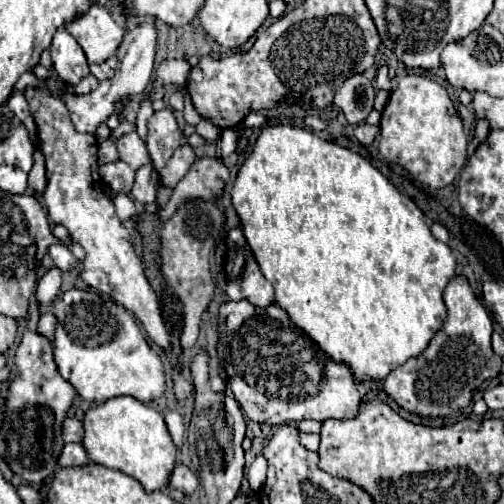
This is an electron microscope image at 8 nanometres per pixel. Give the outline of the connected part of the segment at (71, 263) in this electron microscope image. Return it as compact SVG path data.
M57 244L57 246L51 246L49 248L49 256L53 258L53 262L55 262L55 266L57 268L61 268L63 272L69 272L69 270L73 270L73 268L77 268L77 258L69 252L69 248L67 246L61 246L61 244Z

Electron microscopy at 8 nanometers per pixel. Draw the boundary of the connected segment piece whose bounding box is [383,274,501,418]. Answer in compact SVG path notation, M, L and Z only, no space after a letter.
M463 274L455 276L447 284L443 300L449 316L443 328L429 342L427 350L395 368L383 382L385 392L403 410L431 418L449 416L451 412L469 406L473 390L477 390L489 376L497 376L501 370L501 358L491 350L491 316L477 300L469 280Z

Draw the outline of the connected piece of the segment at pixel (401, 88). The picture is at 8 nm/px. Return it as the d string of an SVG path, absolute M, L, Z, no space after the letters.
M425 76L401 78L381 116L379 152L431 188L451 186L467 160L467 138L447 90Z

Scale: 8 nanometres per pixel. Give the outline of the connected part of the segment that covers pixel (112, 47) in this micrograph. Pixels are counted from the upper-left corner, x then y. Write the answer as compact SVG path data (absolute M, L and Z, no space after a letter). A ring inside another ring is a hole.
M91 4L87 12L65 24L65 30L79 42L91 62L105 62L121 44L125 30L111 18L109 10L101 4Z

